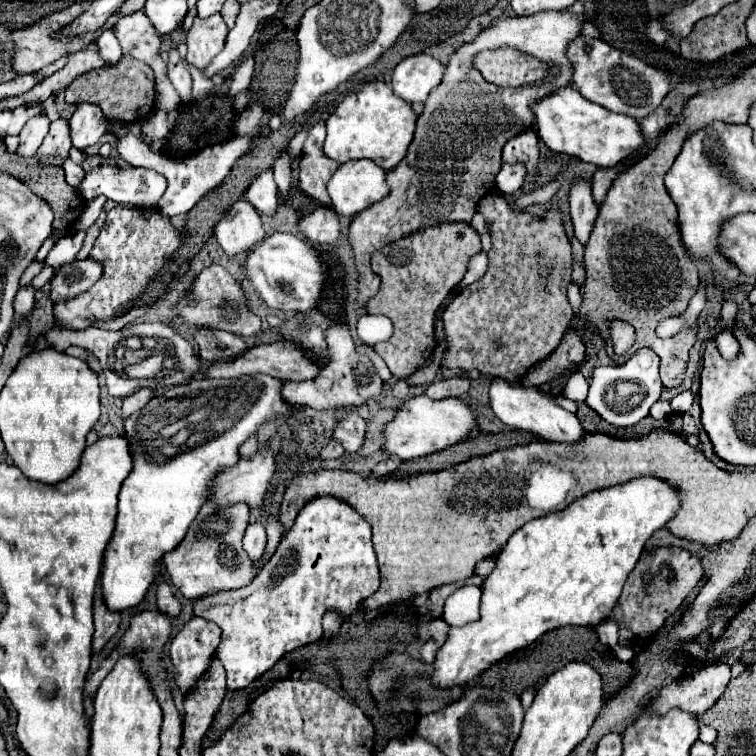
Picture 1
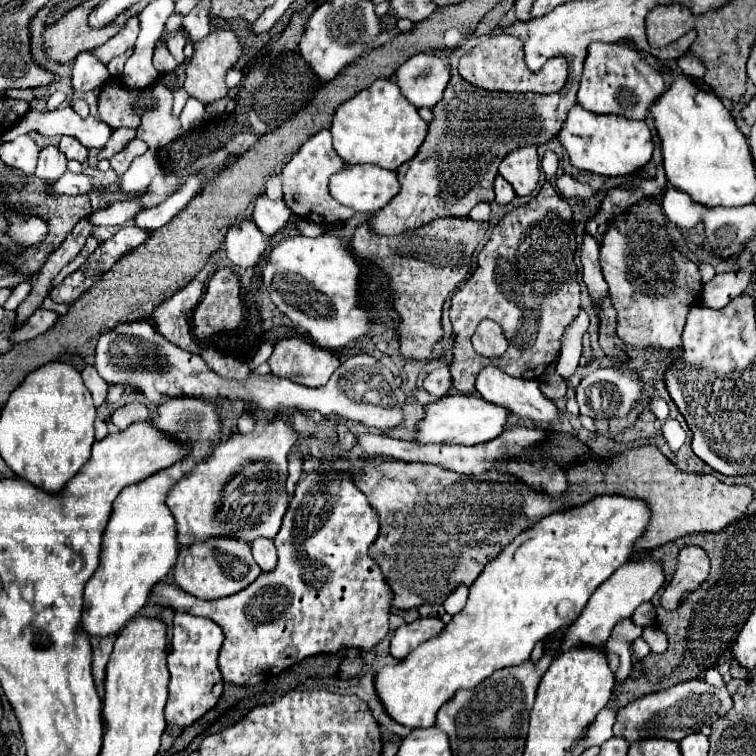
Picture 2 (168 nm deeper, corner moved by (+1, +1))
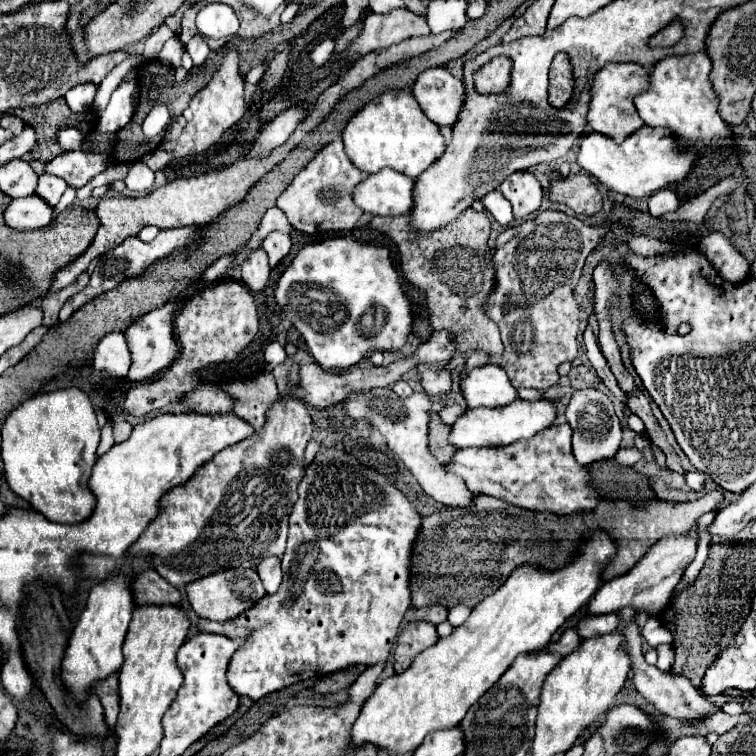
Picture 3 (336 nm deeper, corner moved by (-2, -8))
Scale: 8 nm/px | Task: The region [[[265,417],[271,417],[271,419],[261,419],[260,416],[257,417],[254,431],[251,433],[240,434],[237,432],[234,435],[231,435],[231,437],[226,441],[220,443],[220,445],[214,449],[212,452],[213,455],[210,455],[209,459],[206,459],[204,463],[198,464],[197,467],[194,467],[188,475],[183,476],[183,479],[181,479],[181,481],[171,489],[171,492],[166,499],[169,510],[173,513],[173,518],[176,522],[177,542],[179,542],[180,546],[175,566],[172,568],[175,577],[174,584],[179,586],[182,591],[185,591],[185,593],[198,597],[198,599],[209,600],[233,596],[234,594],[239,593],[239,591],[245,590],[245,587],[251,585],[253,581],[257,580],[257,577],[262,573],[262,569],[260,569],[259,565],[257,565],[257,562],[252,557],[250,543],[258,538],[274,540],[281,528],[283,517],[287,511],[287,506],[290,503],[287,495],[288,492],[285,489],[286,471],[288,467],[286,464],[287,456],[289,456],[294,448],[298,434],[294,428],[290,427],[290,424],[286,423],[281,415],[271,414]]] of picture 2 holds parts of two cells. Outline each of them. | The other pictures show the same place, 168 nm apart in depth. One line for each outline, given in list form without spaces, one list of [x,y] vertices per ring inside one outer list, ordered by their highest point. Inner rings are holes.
[[[271,414],[269,416],[271,419],[261,419],[261,417],[257,417],[256,425],[254,431],[248,434],[240,434],[235,433],[231,435],[229,439],[223,441],[214,449],[212,452],[213,455],[210,455],[209,459],[206,459],[204,463],[198,464],[197,467],[194,467],[188,475],[183,476],[183,479],[177,483],[171,489],[166,502],[169,507],[171,513],[173,513],[173,518],[175,519],[176,526],[177,526],[177,542],[179,542],[179,546],[192,546],[193,542],[204,542],[205,539],[208,538],[222,538],[224,536],[228,536],[230,538],[239,538],[242,542],[246,542],[248,544],[252,543],[254,539],[258,538],[268,538],[274,540],[278,531],[281,528],[283,517],[287,511],[287,506],[289,505],[287,490],[286,487],[286,471],[288,465],[287,456],[289,456],[290,452],[295,446],[297,441],[298,434],[294,430],[294,428],[290,427],[290,424],[286,423],[284,418],[281,417],[279,414]]]
[[[228,536],[193,542],[192,546],[180,546],[172,570],[176,586],[189,595],[205,600],[233,596],[245,590],[245,587],[251,585],[262,573],[262,569],[252,557],[250,544]]]

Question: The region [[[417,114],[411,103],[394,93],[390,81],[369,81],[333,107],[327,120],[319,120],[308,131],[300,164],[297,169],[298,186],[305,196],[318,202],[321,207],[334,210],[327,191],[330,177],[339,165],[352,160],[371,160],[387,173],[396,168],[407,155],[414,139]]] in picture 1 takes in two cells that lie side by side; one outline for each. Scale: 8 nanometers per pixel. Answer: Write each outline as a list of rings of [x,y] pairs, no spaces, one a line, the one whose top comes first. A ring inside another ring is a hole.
[[[369,81],[333,107],[325,120],[324,153],[338,165],[352,160],[371,160],[388,173],[407,155],[418,117],[411,103],[394,93],[390,81]]]
[[[324,120],[315,122],[308,131],[297,169],[297,178],[298,186],[305,196],[318,202],[321,207],[334,210],[332,199],[327,191],[327,183],[338,170],[339,165],[324,153],[326,132],[327,125]]]

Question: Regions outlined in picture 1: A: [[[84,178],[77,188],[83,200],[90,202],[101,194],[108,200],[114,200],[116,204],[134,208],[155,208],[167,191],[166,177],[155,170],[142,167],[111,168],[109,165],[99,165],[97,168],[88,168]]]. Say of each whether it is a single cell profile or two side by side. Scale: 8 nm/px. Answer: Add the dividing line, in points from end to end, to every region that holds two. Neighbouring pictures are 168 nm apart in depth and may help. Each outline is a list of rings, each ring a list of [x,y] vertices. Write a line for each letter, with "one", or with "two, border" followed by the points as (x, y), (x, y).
A: one

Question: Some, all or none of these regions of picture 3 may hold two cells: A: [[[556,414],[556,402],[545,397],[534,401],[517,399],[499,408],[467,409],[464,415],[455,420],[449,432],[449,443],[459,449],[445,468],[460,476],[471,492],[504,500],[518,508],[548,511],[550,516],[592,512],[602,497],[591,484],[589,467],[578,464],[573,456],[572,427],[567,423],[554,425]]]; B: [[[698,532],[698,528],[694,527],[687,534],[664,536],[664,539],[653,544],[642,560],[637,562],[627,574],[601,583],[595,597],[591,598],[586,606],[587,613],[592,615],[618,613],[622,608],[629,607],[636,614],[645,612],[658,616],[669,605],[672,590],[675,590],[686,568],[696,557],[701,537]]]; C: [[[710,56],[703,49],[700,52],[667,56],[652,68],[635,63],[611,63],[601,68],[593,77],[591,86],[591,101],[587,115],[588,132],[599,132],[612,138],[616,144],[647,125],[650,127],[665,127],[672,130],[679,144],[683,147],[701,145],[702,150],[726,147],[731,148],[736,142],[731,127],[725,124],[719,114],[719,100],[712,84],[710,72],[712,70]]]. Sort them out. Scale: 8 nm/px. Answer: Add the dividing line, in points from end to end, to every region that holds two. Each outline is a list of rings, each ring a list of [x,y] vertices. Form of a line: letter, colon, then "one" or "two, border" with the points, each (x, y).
A: two, border (553, 425), (541, 429), (530, 437), (505, 445), (474, 446), (459, 449)
B: one
C: two, border (650, 68), (649, 84), (632, 101), (637, 114), (645, 124)

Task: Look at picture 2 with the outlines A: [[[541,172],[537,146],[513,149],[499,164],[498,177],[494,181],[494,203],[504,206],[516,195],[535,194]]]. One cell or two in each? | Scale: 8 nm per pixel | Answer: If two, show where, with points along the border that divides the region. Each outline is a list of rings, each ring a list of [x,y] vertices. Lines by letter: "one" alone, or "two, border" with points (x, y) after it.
A: two, border (498, 175), (500, 174), (509, 183), (516, 194)

